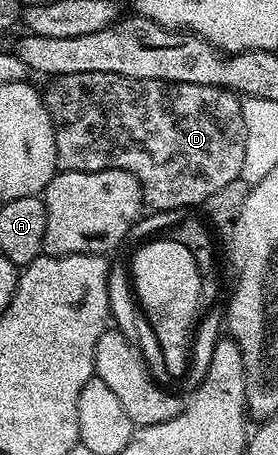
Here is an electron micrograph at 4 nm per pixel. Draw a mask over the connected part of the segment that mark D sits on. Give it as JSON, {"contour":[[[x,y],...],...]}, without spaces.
{"contour":[[[68,73],[56,75],[44,87],[44,98],[50,119],[54,123],[54,136],[56,137],[56,157],[59,168],[63,171],[107,171],[120,169],[132,173],[142,186],[142,198],[147,208],[154,211],[168,211],[170,209],[187,209],[202,203],[206,198],[224,188],[229,182],[240,179],[245,153],[245,123],[243,100],[235,92],[226,87],[216,85],[196,85],[195,83],[169,83],[163,79],[133,79],[116,73]]]}

